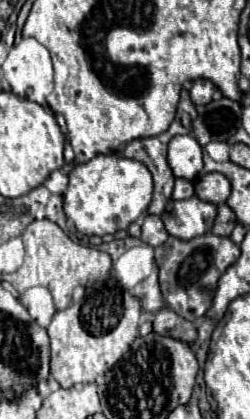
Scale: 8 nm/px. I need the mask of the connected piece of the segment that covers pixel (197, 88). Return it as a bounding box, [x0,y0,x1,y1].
[190,79,216,105]

